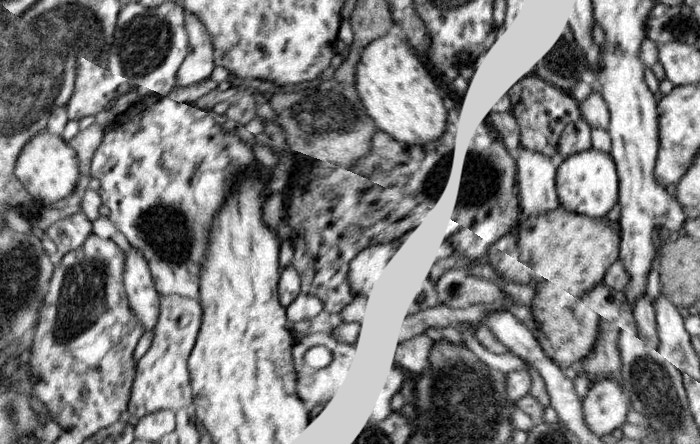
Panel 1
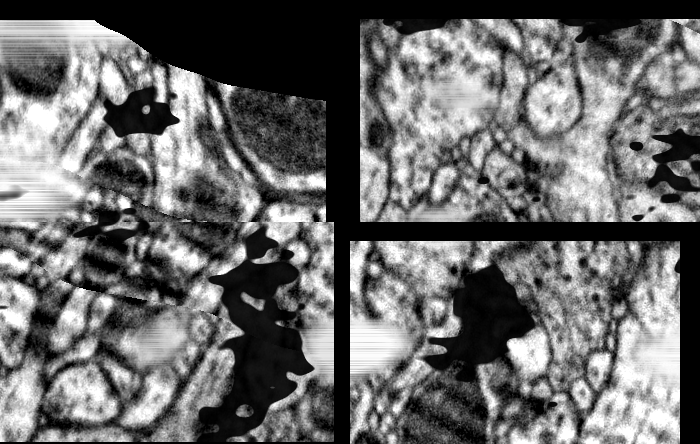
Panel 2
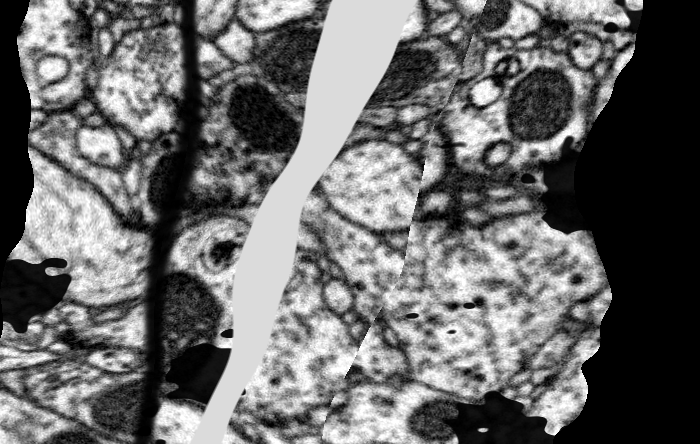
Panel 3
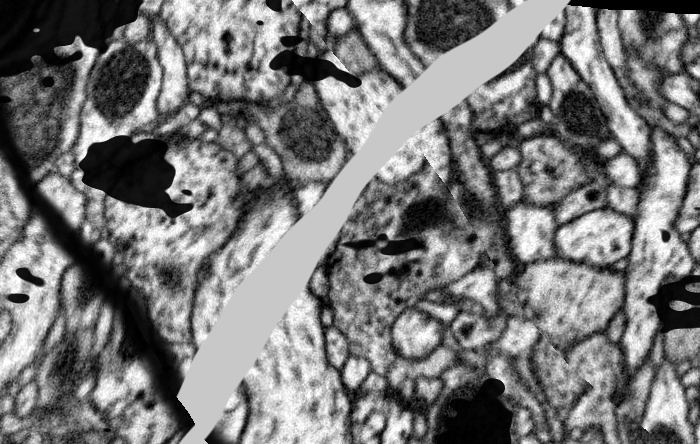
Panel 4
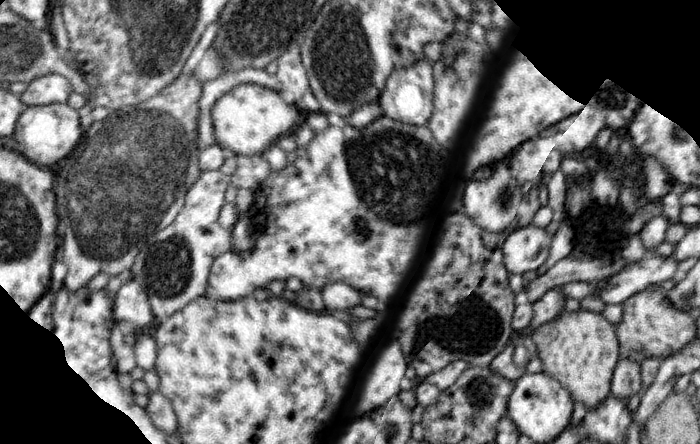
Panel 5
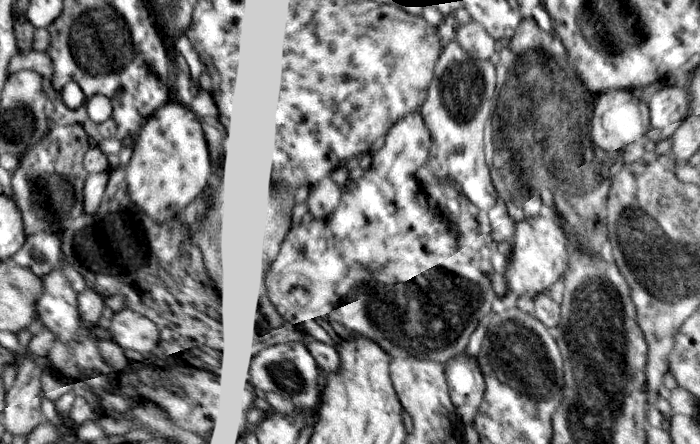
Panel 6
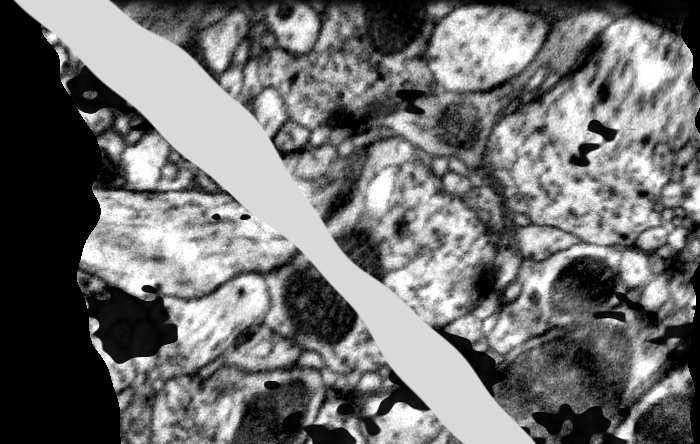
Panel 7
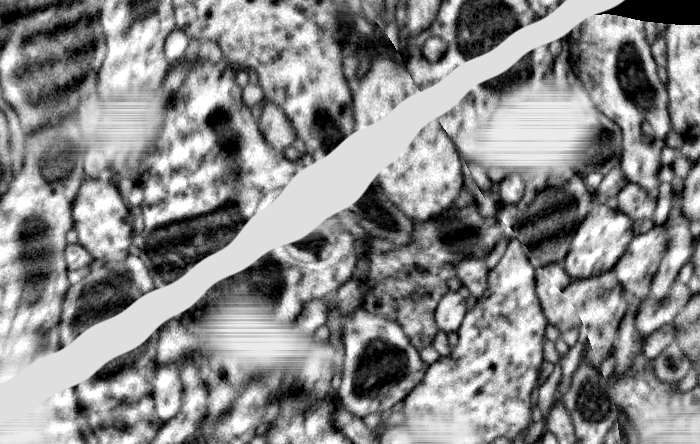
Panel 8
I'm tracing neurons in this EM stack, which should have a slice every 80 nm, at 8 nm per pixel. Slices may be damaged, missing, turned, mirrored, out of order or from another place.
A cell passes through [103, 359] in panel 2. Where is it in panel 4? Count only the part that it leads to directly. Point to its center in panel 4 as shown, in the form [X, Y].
[589, 197]

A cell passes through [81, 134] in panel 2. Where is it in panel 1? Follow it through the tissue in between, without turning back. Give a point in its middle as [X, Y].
[197, 68]

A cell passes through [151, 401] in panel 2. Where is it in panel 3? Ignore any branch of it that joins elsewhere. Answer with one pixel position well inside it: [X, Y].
[236, 44]

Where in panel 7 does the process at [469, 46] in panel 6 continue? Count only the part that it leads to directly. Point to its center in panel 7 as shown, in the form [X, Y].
[635, 270]

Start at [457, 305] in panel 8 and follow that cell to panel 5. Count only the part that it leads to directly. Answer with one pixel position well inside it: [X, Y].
[526, 249]

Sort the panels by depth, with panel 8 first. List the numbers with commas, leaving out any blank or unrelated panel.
8, 3, 6, 5, 7, 1, 4, 2

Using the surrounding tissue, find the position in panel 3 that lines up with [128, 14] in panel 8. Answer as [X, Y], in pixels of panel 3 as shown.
[428, 432]

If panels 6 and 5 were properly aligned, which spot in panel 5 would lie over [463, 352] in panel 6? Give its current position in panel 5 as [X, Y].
[397, 115]

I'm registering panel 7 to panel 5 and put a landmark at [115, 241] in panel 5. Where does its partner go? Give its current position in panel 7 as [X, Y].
[607, 343]

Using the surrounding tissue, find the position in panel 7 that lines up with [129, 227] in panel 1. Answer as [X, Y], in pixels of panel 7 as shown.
[331, 350]

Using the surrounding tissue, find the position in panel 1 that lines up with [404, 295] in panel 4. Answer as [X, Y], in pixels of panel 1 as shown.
[370, 234]

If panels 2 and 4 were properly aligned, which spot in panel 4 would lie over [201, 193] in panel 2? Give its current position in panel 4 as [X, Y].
[34, 86]

